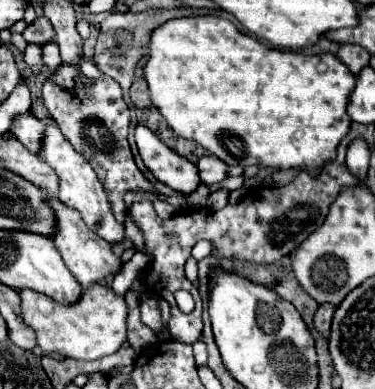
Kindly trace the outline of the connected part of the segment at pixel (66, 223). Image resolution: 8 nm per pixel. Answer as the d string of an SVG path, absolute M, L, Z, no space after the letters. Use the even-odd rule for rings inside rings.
M41 189L43 197L45 197L45 203L51 207L55 219L57 219L57 227L55 227L55 233L53 233L53 243L55 247L59 249L67 269L73 273L73 277L83 285L83 287L89 287L91 283L97 283L99 279L103 279L107 273L115 273L119 271L119 263L121 259L113 255L109 243L105 243L105 239L101 239L97 233L89 231L89 227L85 227L85 221L81 219L81 213L65 203L61 203L57 197L49 195L49 191Z

